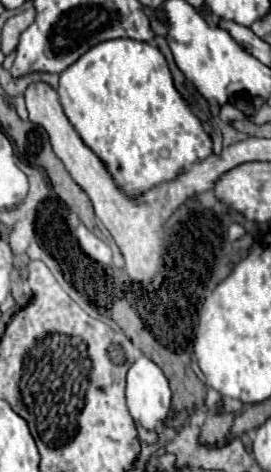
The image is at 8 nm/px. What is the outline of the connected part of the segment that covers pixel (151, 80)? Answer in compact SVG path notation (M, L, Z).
M113 39L95 45L79 61L75 61L59 79L59 101L83 143L103 161L115 185L129 197L139 199L159 183L175 181L213 153L213 143L203 121L193 113L189 103L175 89L169 65L163 53L143 41Z

